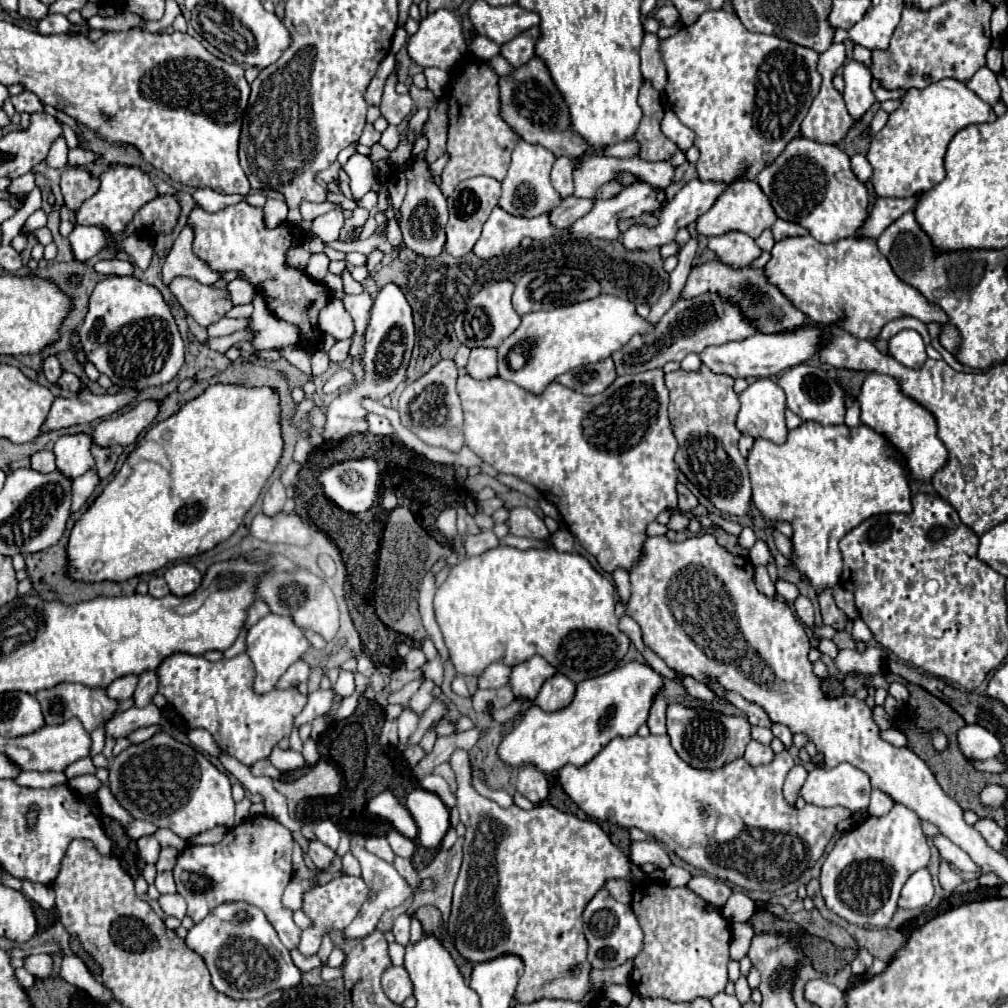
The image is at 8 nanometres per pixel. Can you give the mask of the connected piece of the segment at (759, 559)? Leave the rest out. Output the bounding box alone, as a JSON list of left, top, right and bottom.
[750,540,774,564]

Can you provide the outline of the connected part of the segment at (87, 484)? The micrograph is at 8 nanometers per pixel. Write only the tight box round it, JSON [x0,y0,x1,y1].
[72,470,98,512]

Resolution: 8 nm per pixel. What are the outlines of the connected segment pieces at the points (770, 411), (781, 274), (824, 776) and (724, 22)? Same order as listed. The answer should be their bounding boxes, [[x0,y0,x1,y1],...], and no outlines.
[[736,378,788,444],[764,234,960,356],[800,764,870,812],[660,10,820,184]]

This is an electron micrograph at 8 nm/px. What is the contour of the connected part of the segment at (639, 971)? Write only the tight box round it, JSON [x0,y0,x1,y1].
[632,878,730,1002]

